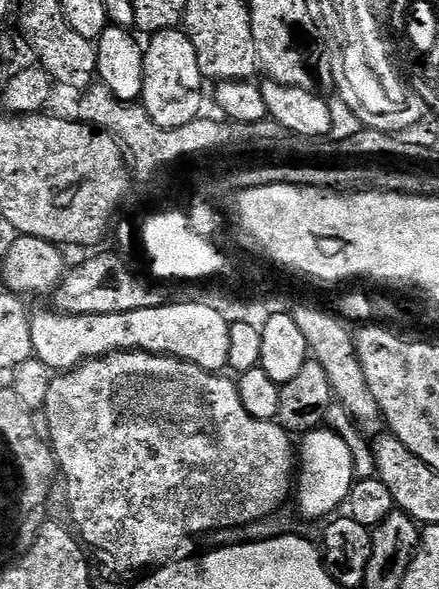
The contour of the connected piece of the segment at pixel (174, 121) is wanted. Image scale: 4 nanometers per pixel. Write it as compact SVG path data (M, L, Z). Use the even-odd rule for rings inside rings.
M168 28L164 32L155 33L149 40L152 41L146 44L144 48L142 107L146 110L146 114L150 114L150 118L154 122L158 122L158 126L162 126L163 128L186 126L198 119L201 115L200 107L204 104L206 81L204 75L200 73L198 54L194 54L194 46L190 42L187 32L183 30Z

